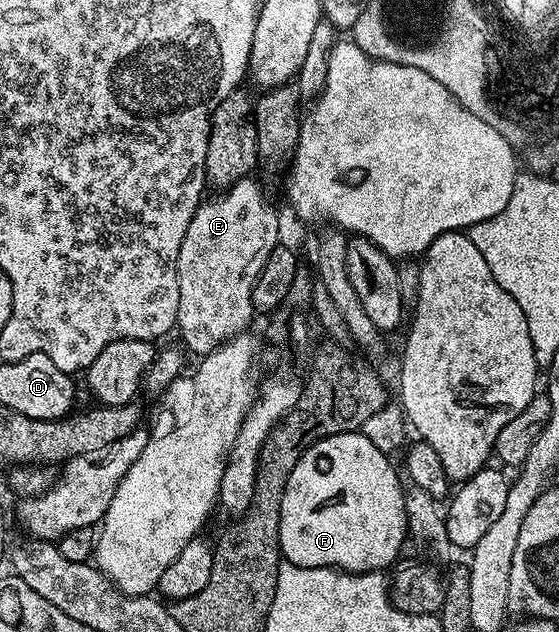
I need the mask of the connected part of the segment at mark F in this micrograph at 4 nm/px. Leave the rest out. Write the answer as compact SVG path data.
M362 431L330 436L317 442L309 450L305 450L297 466L293 466L293 474L289 474L285 482L285 494L281 498L279 550L282 559L288 564L296 564L302 568L337 568L344 572L383 572L387 570L387 567L390 569L396 563L394 560L398 558L399 551L403 548L403 540L405 542L408 539L405 498L403 497L404 481L399 480L394 466L391 465L391 460L392 457L379 450L369 438L363 436Z

